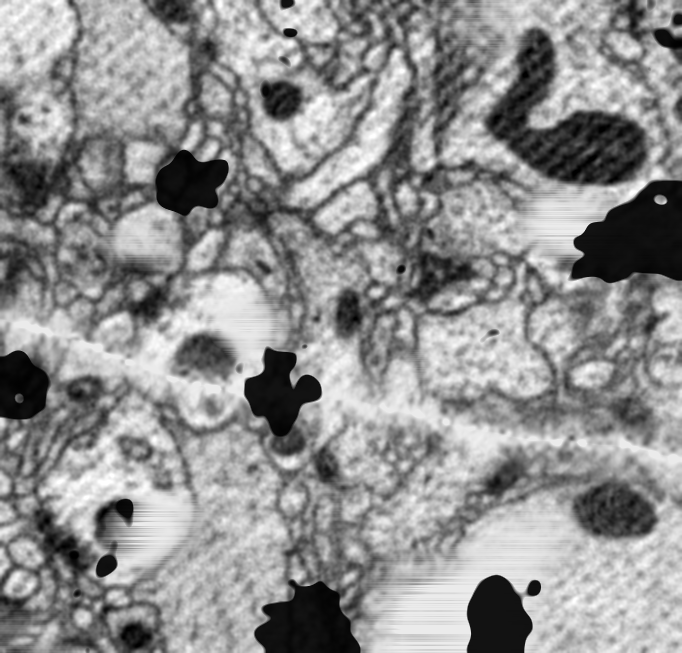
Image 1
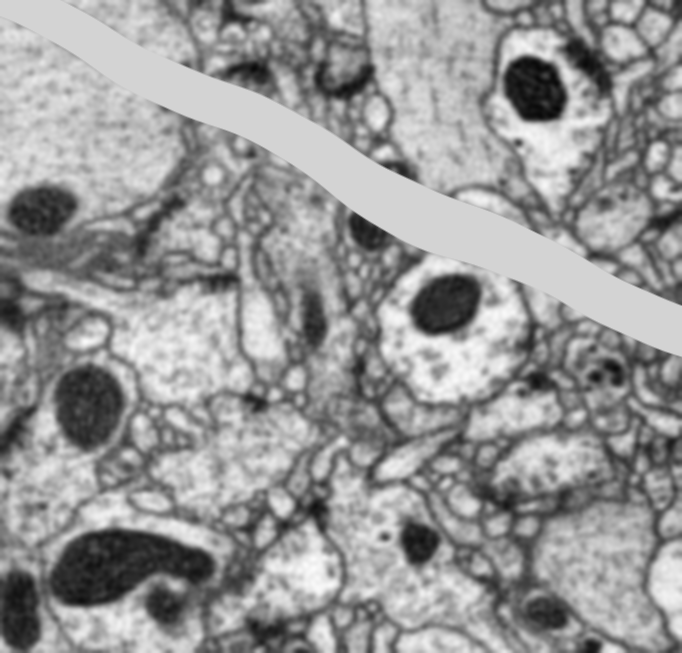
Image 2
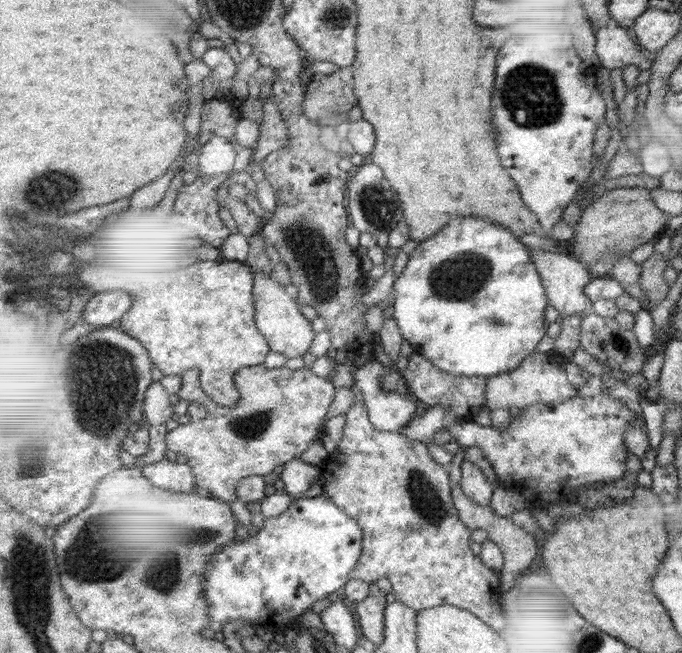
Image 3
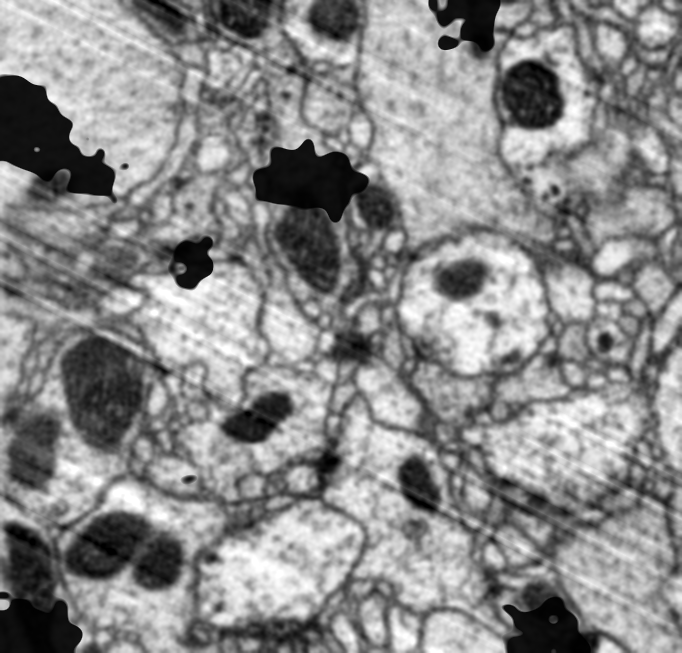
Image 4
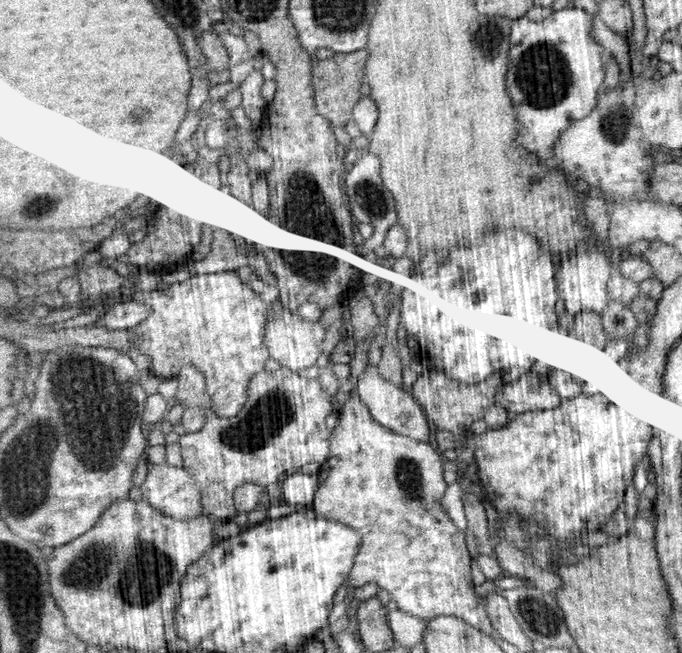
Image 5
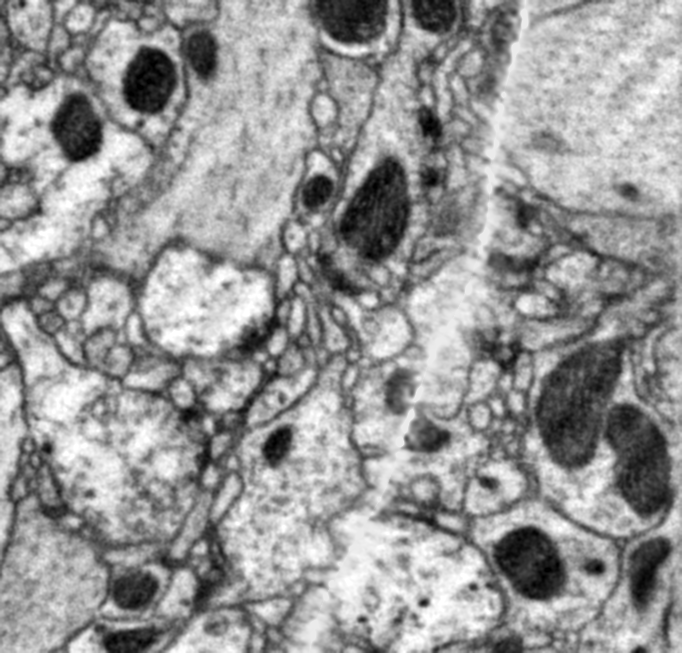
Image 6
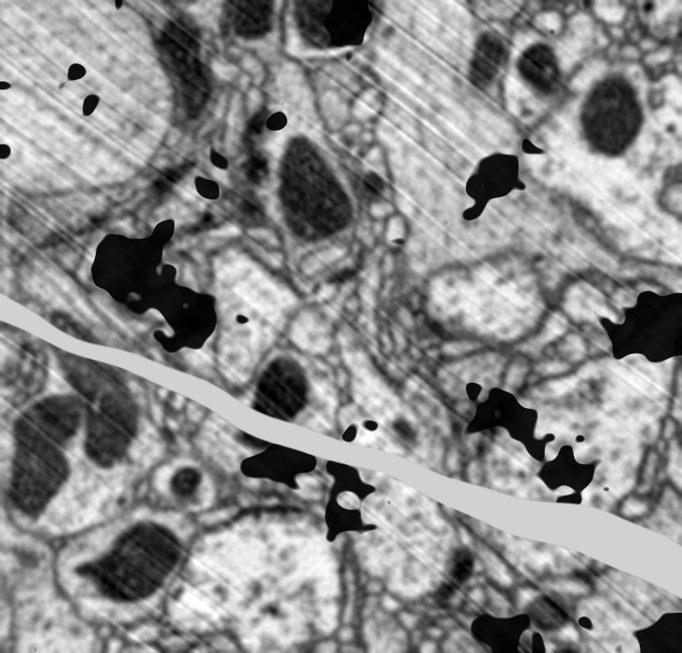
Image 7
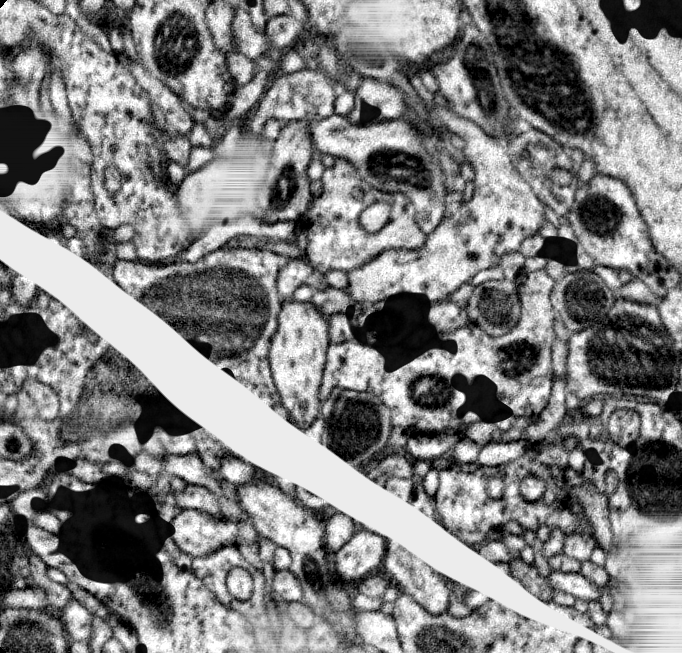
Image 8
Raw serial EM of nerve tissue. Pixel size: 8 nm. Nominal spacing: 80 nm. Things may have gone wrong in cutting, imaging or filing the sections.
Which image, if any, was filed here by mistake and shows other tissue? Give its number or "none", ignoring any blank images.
8

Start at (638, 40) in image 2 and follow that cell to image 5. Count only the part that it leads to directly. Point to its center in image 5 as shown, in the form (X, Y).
(617, 14)

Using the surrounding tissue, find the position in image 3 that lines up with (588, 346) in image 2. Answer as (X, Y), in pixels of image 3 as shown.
(599, 323)

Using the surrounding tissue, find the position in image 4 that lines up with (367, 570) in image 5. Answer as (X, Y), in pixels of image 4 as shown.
(369, 565)

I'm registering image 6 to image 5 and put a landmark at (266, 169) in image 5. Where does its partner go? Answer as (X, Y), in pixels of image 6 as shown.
(424, 171)

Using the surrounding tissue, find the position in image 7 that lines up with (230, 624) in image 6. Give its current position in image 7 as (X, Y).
(451, 641)

